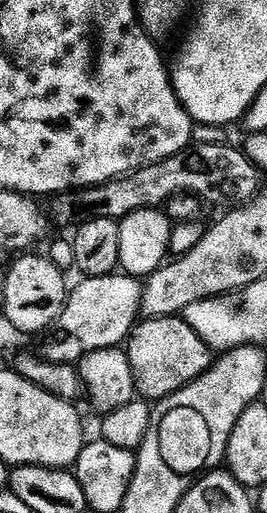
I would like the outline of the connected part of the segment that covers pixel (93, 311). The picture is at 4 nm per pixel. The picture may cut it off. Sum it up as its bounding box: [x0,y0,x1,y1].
[34,273,142,364]

